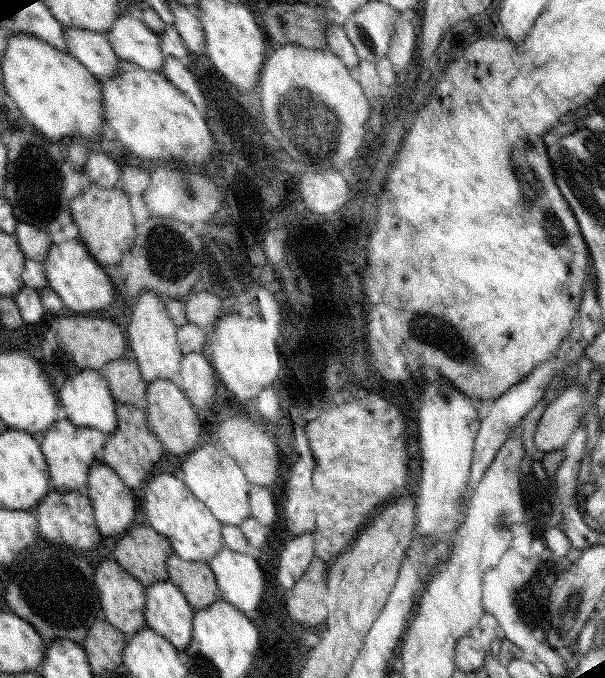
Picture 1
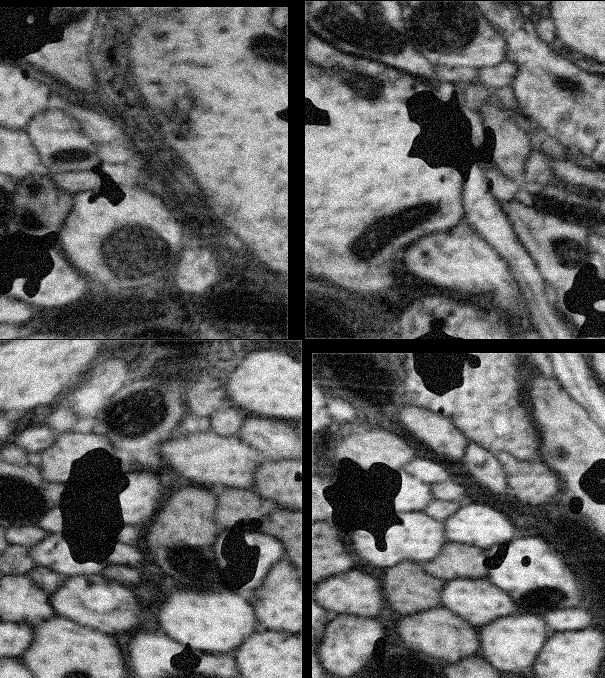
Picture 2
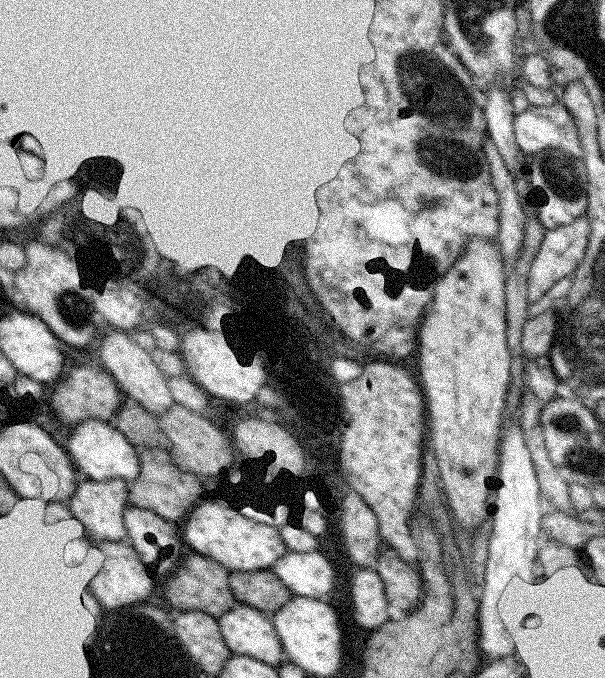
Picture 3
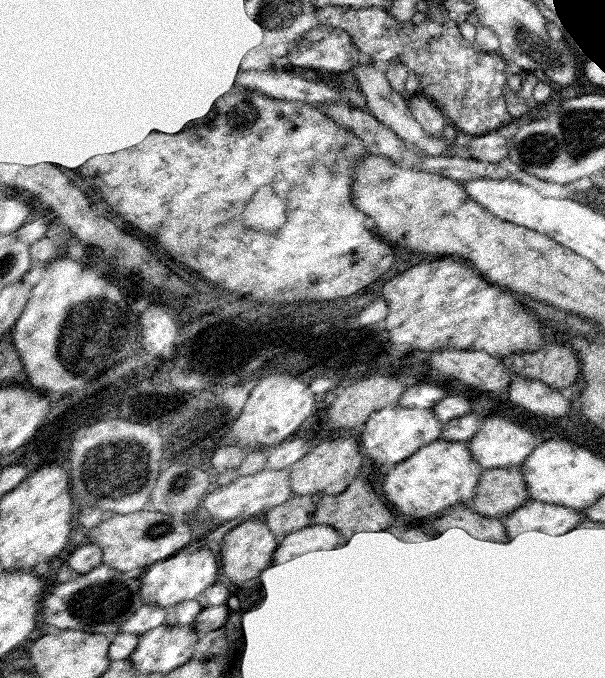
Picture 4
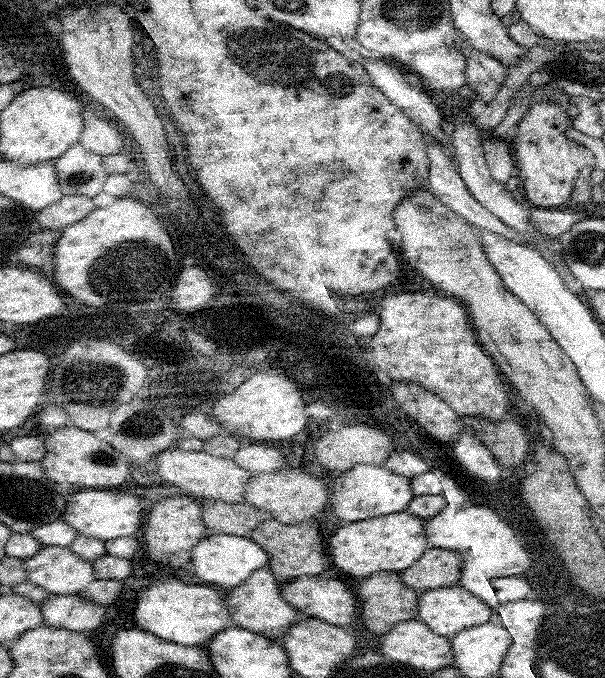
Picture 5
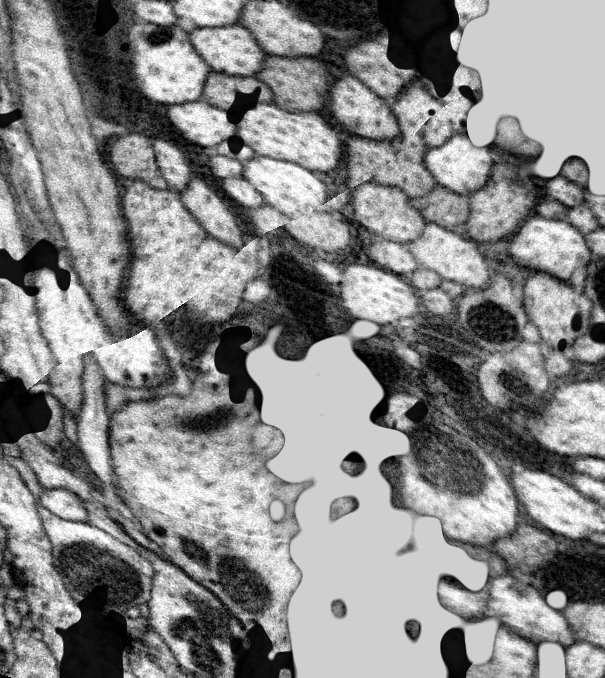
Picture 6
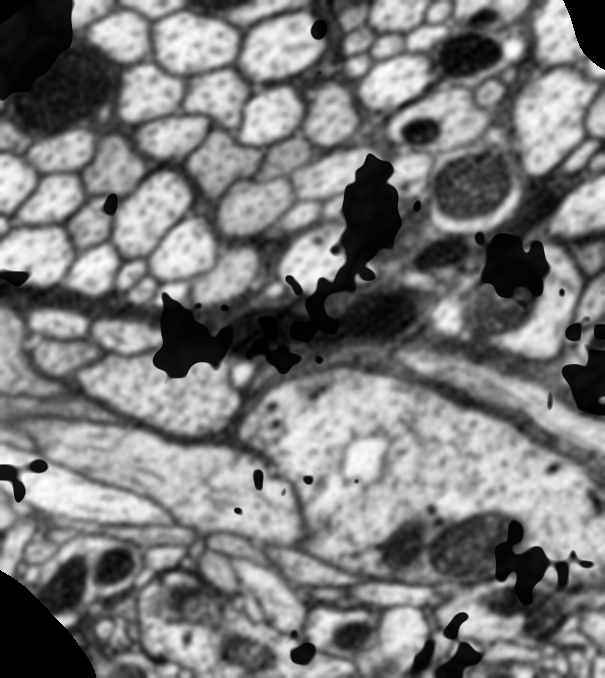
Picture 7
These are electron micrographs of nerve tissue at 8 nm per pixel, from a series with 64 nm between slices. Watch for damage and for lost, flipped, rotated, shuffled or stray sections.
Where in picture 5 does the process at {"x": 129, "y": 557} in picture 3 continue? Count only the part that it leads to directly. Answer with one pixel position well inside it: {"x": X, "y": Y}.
{"x": 316, "y": 648}

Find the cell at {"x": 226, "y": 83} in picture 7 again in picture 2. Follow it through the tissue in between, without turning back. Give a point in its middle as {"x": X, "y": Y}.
{"x": 282, "y": 603}

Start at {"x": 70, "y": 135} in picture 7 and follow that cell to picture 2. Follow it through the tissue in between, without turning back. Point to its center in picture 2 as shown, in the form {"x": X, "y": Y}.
{"x": 443, "y": 635}

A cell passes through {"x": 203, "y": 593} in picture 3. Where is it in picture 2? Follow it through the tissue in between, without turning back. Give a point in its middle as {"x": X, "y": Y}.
{"x": 411, "y": 590}

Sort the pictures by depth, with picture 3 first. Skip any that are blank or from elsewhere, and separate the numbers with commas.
3, 7, 4, 5, 6, 1, 2

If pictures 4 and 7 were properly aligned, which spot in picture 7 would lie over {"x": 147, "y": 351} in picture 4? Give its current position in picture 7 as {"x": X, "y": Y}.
{"x": 452, "y": 301}

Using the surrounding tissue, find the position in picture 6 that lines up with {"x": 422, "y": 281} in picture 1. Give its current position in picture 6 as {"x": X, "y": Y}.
{"x": 257, "y": 439}

